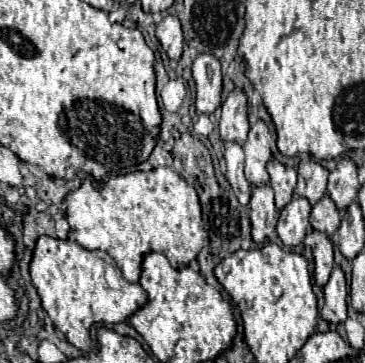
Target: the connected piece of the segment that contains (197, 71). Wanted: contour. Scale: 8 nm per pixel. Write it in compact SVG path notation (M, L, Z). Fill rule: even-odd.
M198 55L192 65L192 79L194 79L194 93L196 93L196 111L212 115L220 105L222 93L222 73L220 61L212 55Z

